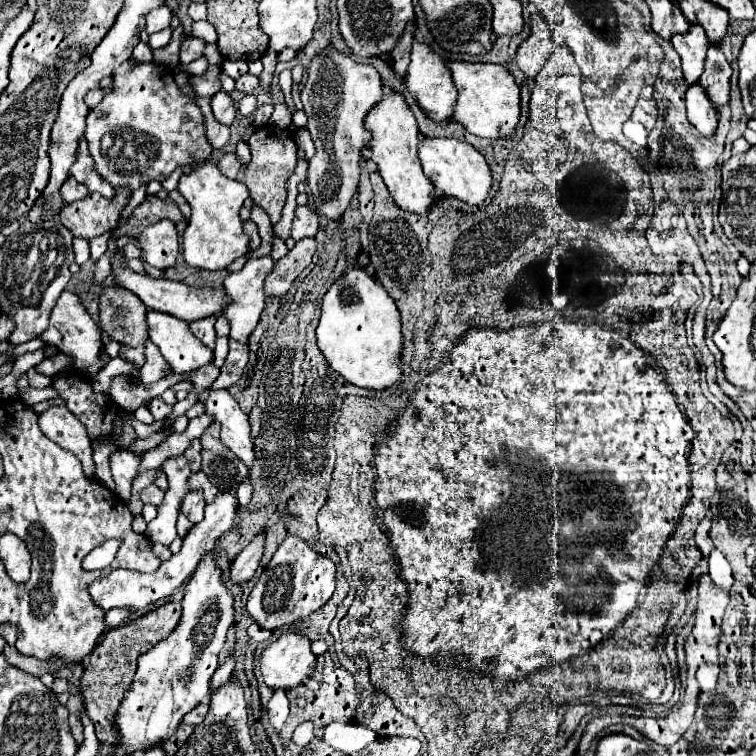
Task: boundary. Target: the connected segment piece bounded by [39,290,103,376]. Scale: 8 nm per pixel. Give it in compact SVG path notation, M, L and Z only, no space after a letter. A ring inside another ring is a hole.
M65 290L59 296L57 304L51 310L49 328L43 332L43 336L39 334L39 338L43 342L47 342L47 344L55 344L61 352L73 356L75 358L75 370L79 370L83 374L91 374L93 376L93 374L97 374L103 368L103 364L99 360L99 354L103 350L103 346L99 342L101 340L101 330L97 328L97 324L93 322L93 318L85 310L85 306L79 300L79 296L73 294L73 292L69 292L69 290Z

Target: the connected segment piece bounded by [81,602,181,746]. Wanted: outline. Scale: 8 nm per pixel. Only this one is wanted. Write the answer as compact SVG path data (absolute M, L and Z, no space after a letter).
M181 602L163 604L125 626L109 630L101 638L97 648L93 648L89 660L85 660L85 670L81 676L81 692L85 696L87 716L93 720L95 734L103 744L115 746L117 740L121 738L121 734L113 728L115 726L113 720L125 698L125 692L133 684L137 672L137 658L147 650L151 650L155 644L159 644L163 638L167 638L177 628L179 618L181 618Z

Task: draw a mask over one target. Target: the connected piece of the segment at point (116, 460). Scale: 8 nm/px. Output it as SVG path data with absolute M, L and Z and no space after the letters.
M117 450L111 456L111 472L113 472L113 480L115 480L115 494L123 500L129 498L131 494L131 482L139 472L139 464L141 458L127 452L127 450Z

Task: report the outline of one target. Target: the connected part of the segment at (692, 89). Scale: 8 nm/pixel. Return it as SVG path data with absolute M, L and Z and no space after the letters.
M699 82L687 86L687 120L703 136L713 136L713 132L717 128L715 106L711 104L707 92L703 90L703 86Z

